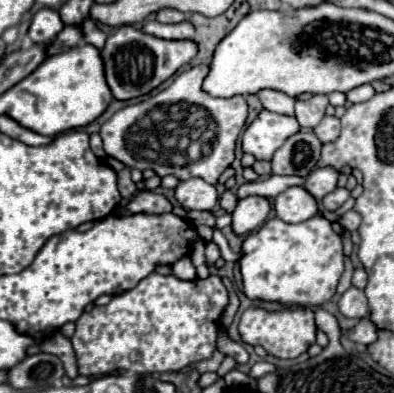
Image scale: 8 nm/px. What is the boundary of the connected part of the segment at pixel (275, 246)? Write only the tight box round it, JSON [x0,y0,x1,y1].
[241,215,343,305]

